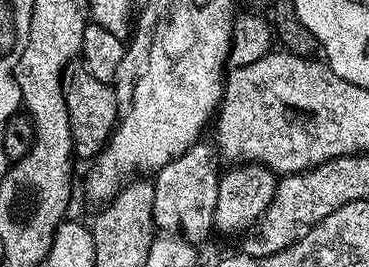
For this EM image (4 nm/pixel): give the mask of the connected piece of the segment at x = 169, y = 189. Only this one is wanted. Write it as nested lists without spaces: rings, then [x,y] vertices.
[[[196,146],[154,173],[153,218],[156,229],[167,234],[178,233],[196,246],[202,245],[202,240],[213,232],[220,173],[215,172],[213,152],[212,156],[209,149]]]

